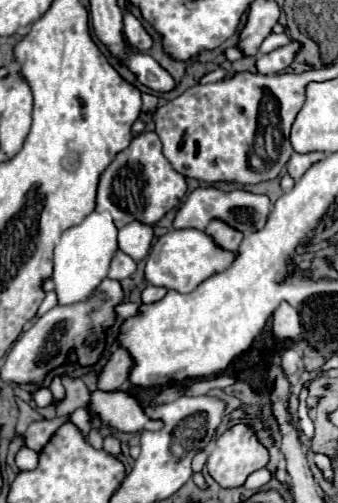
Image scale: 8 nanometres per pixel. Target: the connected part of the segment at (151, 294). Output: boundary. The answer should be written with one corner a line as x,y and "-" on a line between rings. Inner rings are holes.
149,284
149,286
143,290
141,298
143,298
143,302
145,302
145,304
151,304
151,302
157,302
157,300
161,300
165,294
167,294
167,290
165,290
165,288
151,286
151,284

